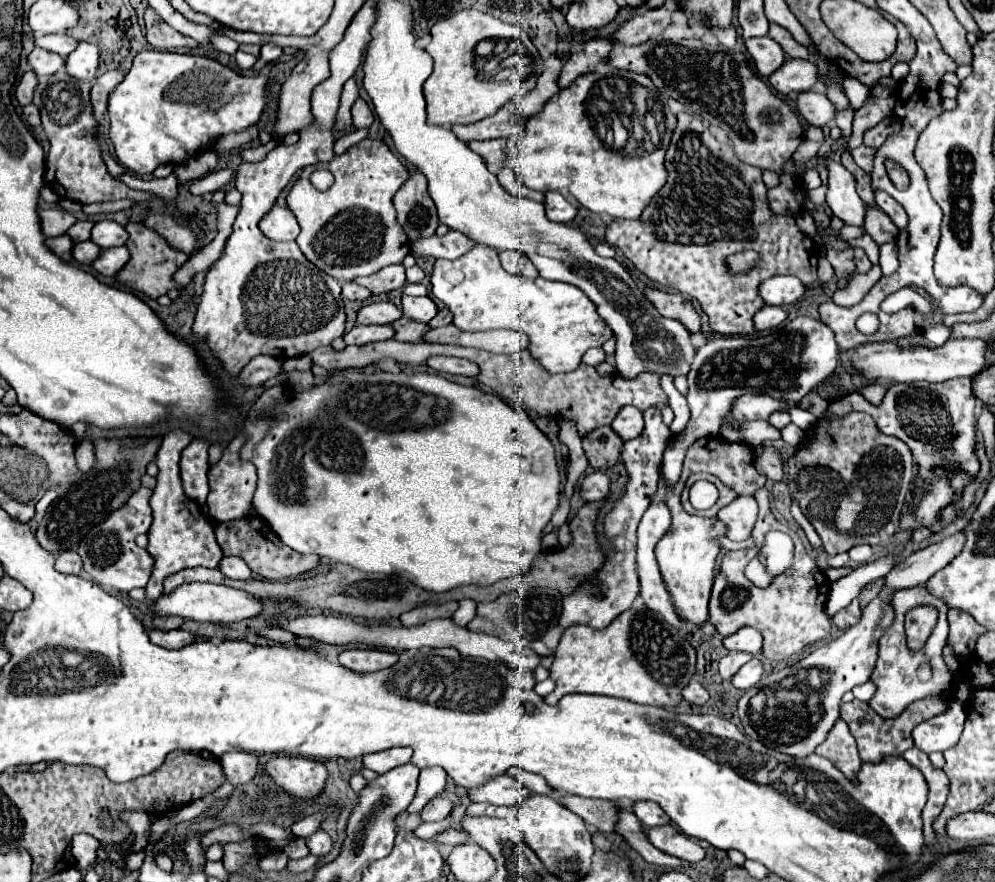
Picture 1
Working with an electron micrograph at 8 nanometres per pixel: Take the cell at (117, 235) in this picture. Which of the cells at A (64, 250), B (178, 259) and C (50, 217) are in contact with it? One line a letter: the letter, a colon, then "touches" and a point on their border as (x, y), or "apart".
A: apart
B: touches (127, 234)
C: apart

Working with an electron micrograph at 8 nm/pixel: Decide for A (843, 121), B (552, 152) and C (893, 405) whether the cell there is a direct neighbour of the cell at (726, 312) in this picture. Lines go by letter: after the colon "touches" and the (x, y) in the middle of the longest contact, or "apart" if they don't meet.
A: apart
B: touches (655, 195)
C: apart

